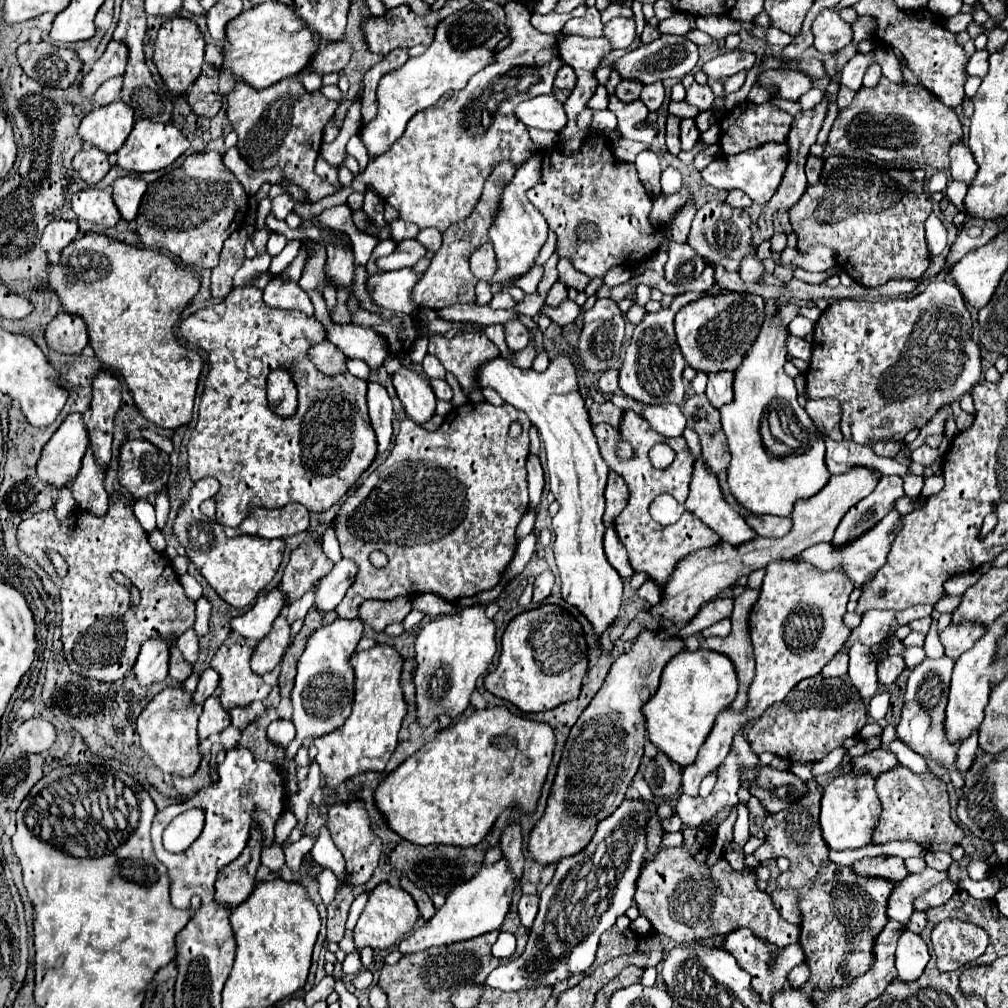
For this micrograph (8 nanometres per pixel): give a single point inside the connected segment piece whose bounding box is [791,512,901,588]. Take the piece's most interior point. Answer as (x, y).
(860, 558)

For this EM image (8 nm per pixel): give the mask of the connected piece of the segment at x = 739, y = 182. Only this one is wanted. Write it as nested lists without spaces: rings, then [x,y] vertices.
[[[769,142],[769,144],[757,146],[757,148],[745,150],[741,154],[735,154],[735,156],[715,158],[701,172],[701,176],[709,186],[713,186],[717,190],[733,190],[733,188],[737,188],[737,190],[743,190],[753,202],[767,204],[771,200],[771,196],[775,194],[781,178],[783,178],[785,166],[787,166],[787,142],[783,142],[783,144]]]

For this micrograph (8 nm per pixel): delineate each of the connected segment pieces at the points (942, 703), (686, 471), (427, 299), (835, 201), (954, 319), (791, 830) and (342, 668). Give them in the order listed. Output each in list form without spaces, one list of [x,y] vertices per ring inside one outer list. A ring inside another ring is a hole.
[[[927,658],[923,664],[913,668],[907,680],[907,690],[905,690],[905,704],[901,712],[901,722],[897,730],[897,738],[901,738],[909,748],[913,748],[917,754],[921,754],[927,760],[933,760],[947,768],[953,786],[961,788],[963,786],[963,774],[957,768],[957,750],[961,742],[949,742],[947,730],[945,730],[945,708],[947,708],[947,698],[949,698],[949,682],[951,682],[951,670],[953,670],[953,660],[951,658],[939,658],[931,660]]]
[[[633,410],[623,412],[623,420],[619,422],[619,426],[597,424],[597,426],[593,426],[593,432],[595,432],[597,440],[599,440],[599,450],[601,450],[603,460],[607,462],[607,466],[611,470],[615,470],[625,480],[625,484],[629,488],[629,502],[627,502],[625,510],[617,516],[615,530],[619,534],[619,540],[627,548],[631,568],[635,572],[647,574],[661,588],[665,588],[665,584],[671,578],[675,566],[687,554],[691,554],[695,550],[701,550],[701,548],[717,546],[721,542],[721,538],[709,526],[705,526],[701,520],[697,520],[691,512],[683,512],[683,516],[673,526],[659,526],[649,516],[649,504],[659,494],[671,494],[679,504],[685,504],[687,494],[689,494],[689,482],[691,482],[691,472],[693,472],[693,460],[695,458],[689,454],[683,436],[679,436],[679,438],[663,438],[663,436],[659,436],[657,432],[651,430],[647,420],[643,416],[639,416],[637,412],[633,412]],[[619,438],[623,442],[629,442],[631,448],[633,448],[633,456],[627,458],[627,460],[617,456]],[[659,442],[669,444],[677,452],[675,460],[665,470],[653,468],[653,464],[649,460],[649,450]]]
[[[511,162],[497,164],[495,172],[491,172],[491,176],[487,178],[483,196],[479,198],[475,212],[467,220],[453,224],[451,228],[447,228],[443,232],[443,244],[441,244],[439,252],[435,252],[427,272],[419,278],[419,282],[413,288],[413,302],[417,308],[439,310],[439,308],[453,306],[457,302],[459,304],[475,304],[475,300],[477,300],[475,286],[479,280],[469,270],[469,258],[481,244],[487,242],[487,228],[491,224],[491,216],[495,214],[495,204],[499,202],[499,192],[503,192],[503,184],[507,184],[507,180],[511,180]]]
[[[865,152],[825,158],[823,180],[809,186],[789,210],[791,226],[799,236],[799,250],[807,252],[817,244],[829,246],[837,254],[837,266],[863,286],[921,278],[929,268],[925,220],[931,214],[923,178],[923,170],[881,166]],[[857,162],[869,162],[869,172],[863,172]]]
[[[945,280],[929,282],[927,288],[913,298],[897,298],[897,300],[849,300],[849,298],[845,298],[845,300],[835,300],[833,306],[829,306],[815,324],[813,356],[811,356],[809,370],[807,370],[807,400],[835,398],[837,402],[841,402],[843,414],[841,414],[839,428],[841,428],[845,440],[855,440],[857,444],[863,444],[863,446],[871,446],[873,442],[881,442],[881,440],[901,442],[909,430],[925,426],[927,420],[931,420],[931,416],[943,404],[953,402],[959,396],[967,394],[979,382],[979,378],[981,378],[981,348],[977,342],[973,342],[971,330],[973,330],[973,320],[967,310],[967,302],[963,300],[963,296],[955,284],[949,284]],[[905,388],[929,388],[929,390],[925,394],[905,398]]]
[[[809,780],[807,786],[807,796],[791,804],[791,808],[769,814],[765,818],[763,830],[767,840],[753,855],[760,863],[779,857],[791,860],[791,868],[777,878],[777,888],[795,890],[799,894],[799,944],[811,968],[811,976],[807,984],[799,986],[799,992],[807,994],[811,1004],[815,1004],[813,990],[831,992],[835,988],[847,988],[851,980],[865,974],[873,966],[875,940],[887,924],[887,900],[895,888],[895,882],[859,876],[851,866],[839,866],[829,860],[829,846],[823,840],[819,826],[819,804],[823,788],[815,780]]]
[[[335,620],[333,624],[321,626],[315,630],[307,642],[305,652],[297,664],[297,678],[295,688],[291,694],[293,702],[293,724],[297,728],[295,740],[285,750],[285,759],[281,766],[283,780],[285,780],[285,793],[287,797],[297,793],[299,788],[295,781],[297,766],[288,760],[293,759],[299,750],[303,738],[323,736],[333,732],[335,728],[343,726],[345,718],[351,714],[351,700],[353,700],[353,668],[349,664],[349,656],[357,648],[363,636],[363,622],[361,620]]]

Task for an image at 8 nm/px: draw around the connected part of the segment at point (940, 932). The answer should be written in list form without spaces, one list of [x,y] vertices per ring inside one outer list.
[[[943,920],[931,932],[937,968],[951,972],[981,956],[989,944],[987,932],[979,926],[961,926],[959,920]]]

